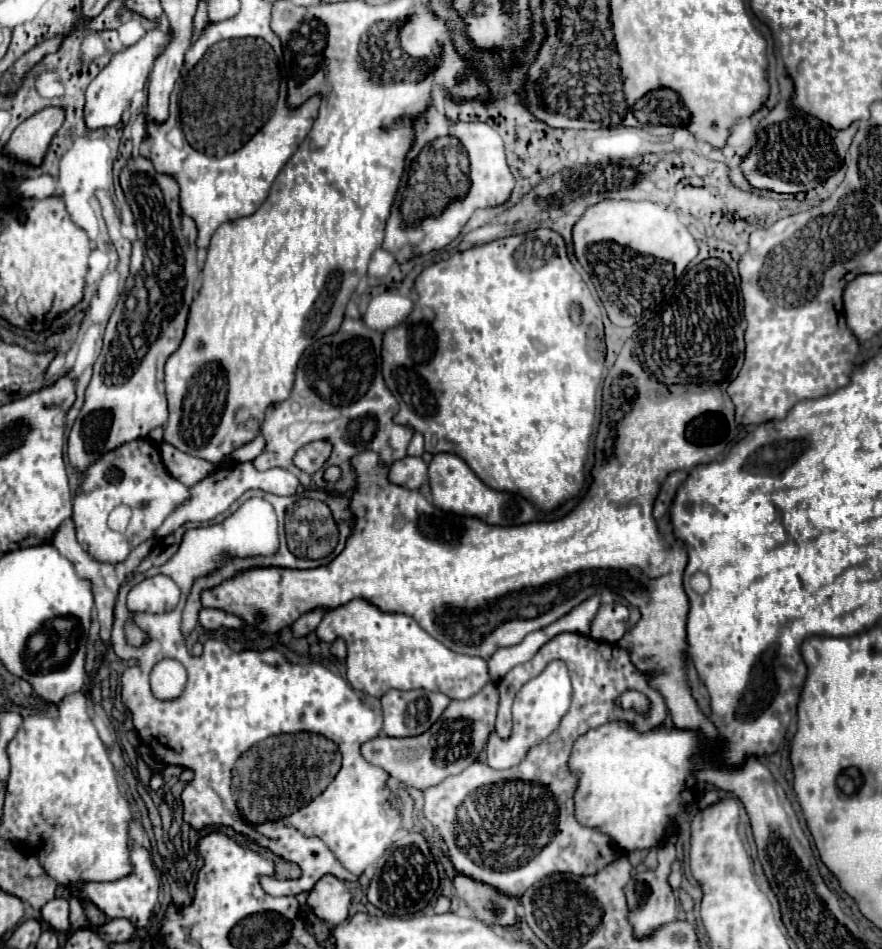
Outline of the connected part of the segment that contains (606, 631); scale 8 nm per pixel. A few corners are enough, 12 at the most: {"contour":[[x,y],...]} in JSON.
{"contour":[[602,605],[590,637],[616,643],[626,633],[628,609]]}

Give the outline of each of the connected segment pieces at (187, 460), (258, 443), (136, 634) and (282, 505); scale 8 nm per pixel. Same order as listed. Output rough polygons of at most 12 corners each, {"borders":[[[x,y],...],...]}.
{"borders":[[[160,445],[166,469],[186,487],[194,487],[216,465]],[[264,437],[236,449],[232,461],[252,461],[266,447]],[[126,621],[128,645],[142,647],[148,633],[136,627],[134,621]],[[252,491],[240,499],[262,497],[270,501],[276,509],[278,521],[284,527],[284,511],[286,507],[299,500],[297,494],[288,497]]]}

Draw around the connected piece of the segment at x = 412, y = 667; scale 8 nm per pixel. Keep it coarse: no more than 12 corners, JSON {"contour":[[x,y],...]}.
{"contour":[[364,599],[326,611],[320,641],[348,645],[348,681],[476,695],[488,663]]}

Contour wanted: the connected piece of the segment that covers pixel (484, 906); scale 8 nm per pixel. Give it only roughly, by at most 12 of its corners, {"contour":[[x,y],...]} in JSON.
{"contour":[[464,875],[458,897],[492,927],[516,923],[516,899]]}

